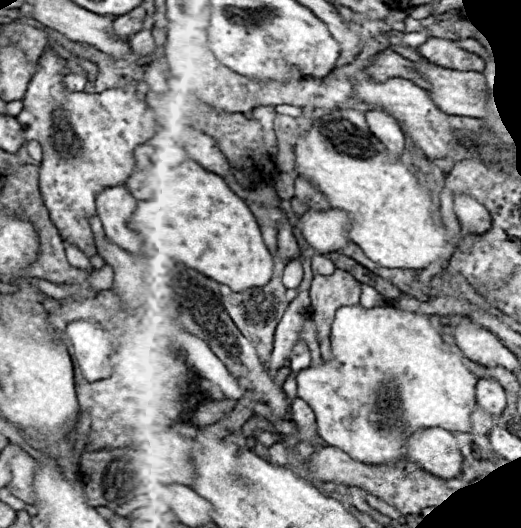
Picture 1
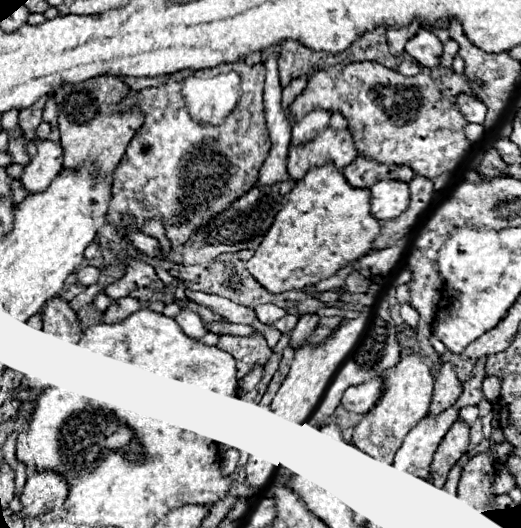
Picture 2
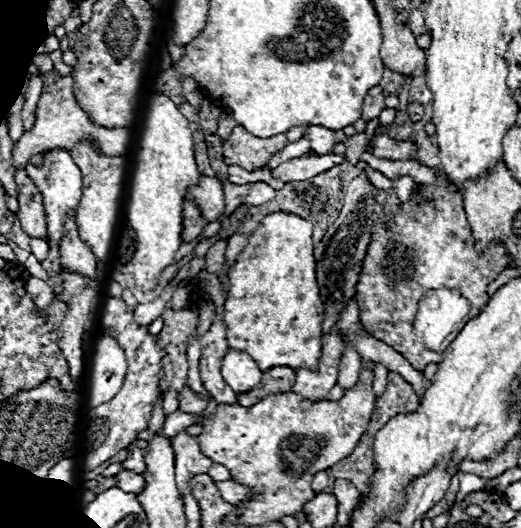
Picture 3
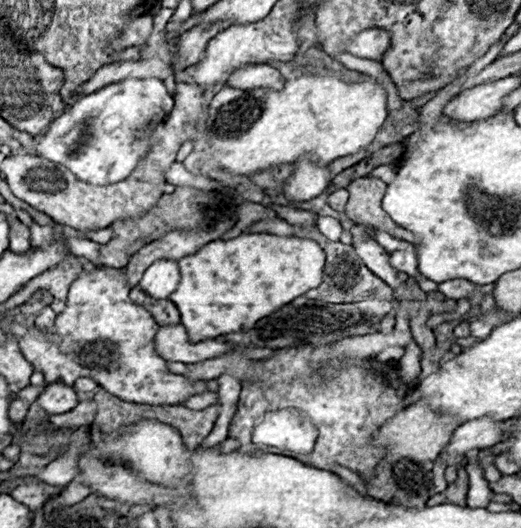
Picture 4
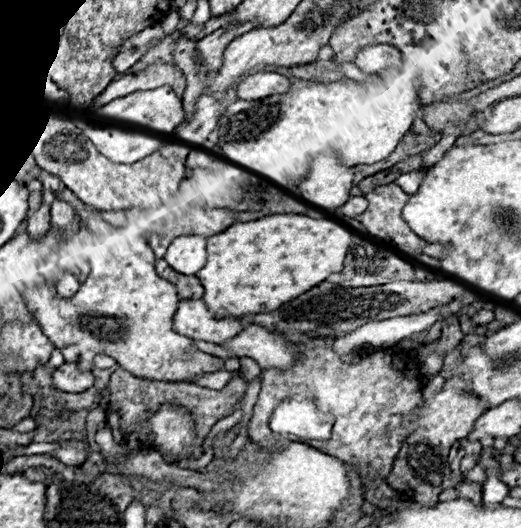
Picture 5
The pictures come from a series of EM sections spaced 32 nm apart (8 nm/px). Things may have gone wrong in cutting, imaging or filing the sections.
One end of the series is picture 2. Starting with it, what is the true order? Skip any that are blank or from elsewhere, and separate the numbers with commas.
2, 3, 4, 1, 5

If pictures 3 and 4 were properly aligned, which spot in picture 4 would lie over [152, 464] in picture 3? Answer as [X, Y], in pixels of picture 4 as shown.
[43, 249]

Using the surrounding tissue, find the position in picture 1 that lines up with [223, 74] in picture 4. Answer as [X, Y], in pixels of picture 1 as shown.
[373, 105]

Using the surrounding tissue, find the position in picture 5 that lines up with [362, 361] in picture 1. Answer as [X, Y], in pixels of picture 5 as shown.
[459, 222]

